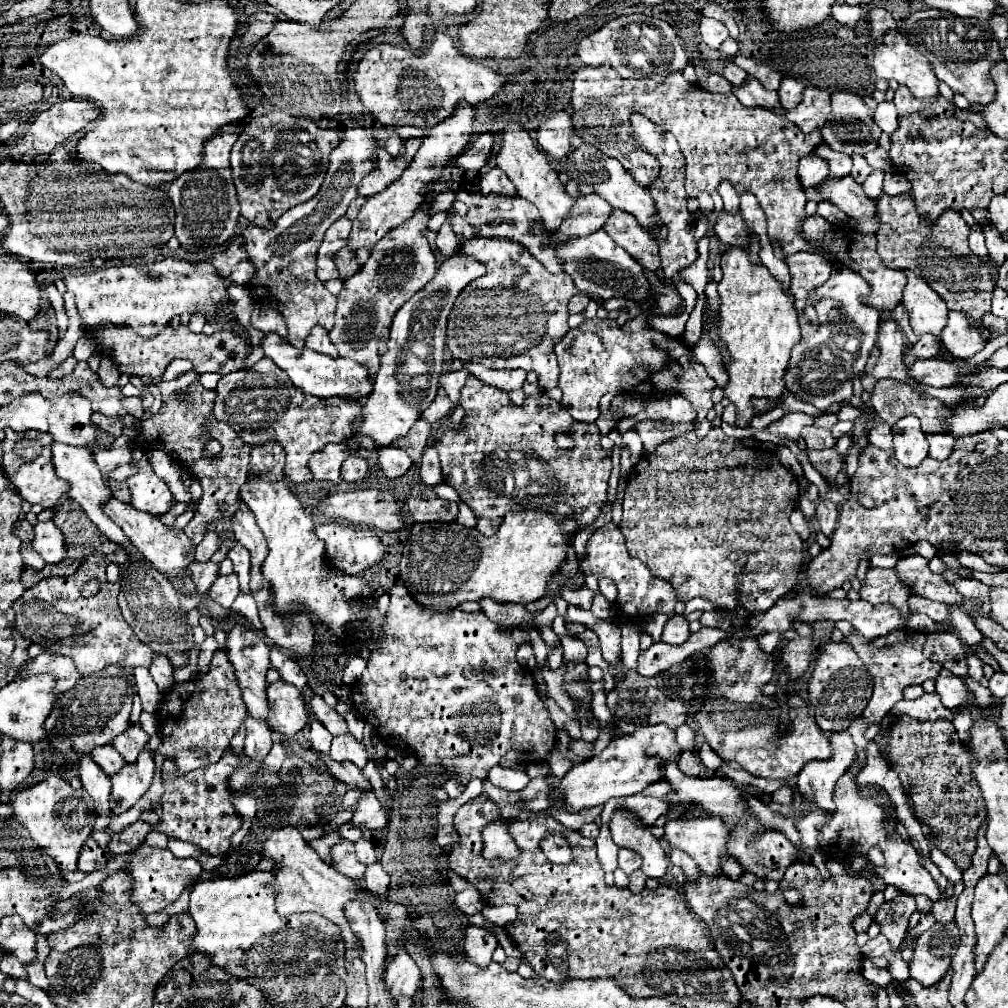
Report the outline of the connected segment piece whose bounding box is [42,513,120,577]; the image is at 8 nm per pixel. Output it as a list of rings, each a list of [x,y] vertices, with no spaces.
[[[62,513],[54,515],[52,521],[62,529],[66,543],[68,543],[68,559],[60,565],[48,565],[42,573],[48,575],[60,575],[68,577],[76,573],[82,559],[86,559],[92,553],[102,553],[104,557],[112,555],[116,549],[120,549],[116,543],[110,543],[96,525],[84,515],[84,513]]]

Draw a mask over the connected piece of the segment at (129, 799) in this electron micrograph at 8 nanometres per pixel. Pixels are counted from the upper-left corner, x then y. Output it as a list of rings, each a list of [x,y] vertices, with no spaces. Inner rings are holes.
[[[144,749],[135,763],[124,765],[114,777],[110,775],[110,811],[116,815],[128,811],[146,793],[153,776],[153,757],[150,751]]]

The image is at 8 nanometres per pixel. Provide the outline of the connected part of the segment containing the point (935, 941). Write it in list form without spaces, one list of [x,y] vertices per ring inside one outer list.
[[[934,923],[920,935],[914,959],[910,963],[910,977],[924,987],[932,987],[950,969],[952,951],[958,947],[960,933],[956,923]]]

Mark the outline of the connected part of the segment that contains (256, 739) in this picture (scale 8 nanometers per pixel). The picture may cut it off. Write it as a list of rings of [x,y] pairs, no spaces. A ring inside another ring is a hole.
[[[246,717],[244,721],[248,733],[246,733],[246,745],[244,753],[252,759],[264,759],[272,747],[272,733],[264,721]]]

